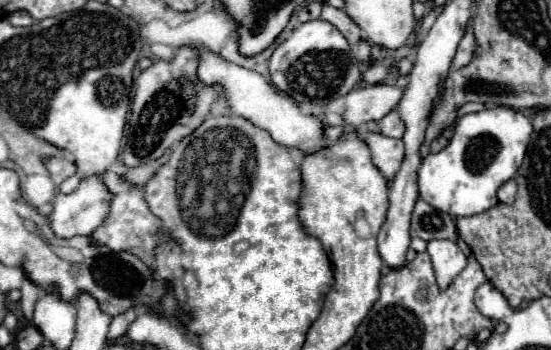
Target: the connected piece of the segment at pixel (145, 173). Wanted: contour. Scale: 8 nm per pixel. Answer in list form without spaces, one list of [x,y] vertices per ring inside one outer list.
[[[165,153],[165,157],[157,159],[155,163],[149,163],[149,165],[143,165],[143,167],[135,167],[131,173],[127,173],[127,175],[125,175],[125,179],[127,179],[129,183],[133,183],[133,185],[143,187],[143,185],[153,177],[155,169],[157,169],[161,163],[165,163],[165,161],[167,161],[167,157],[169,157],[169,153]]]

